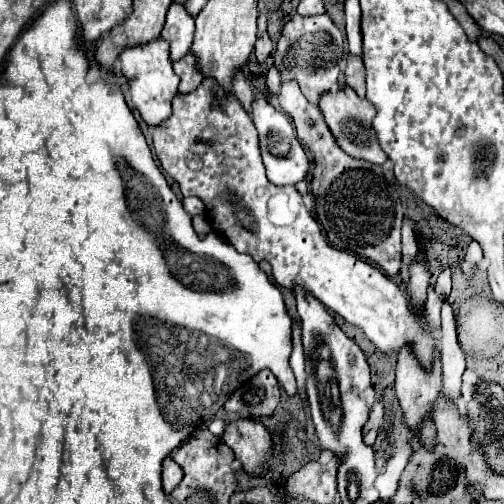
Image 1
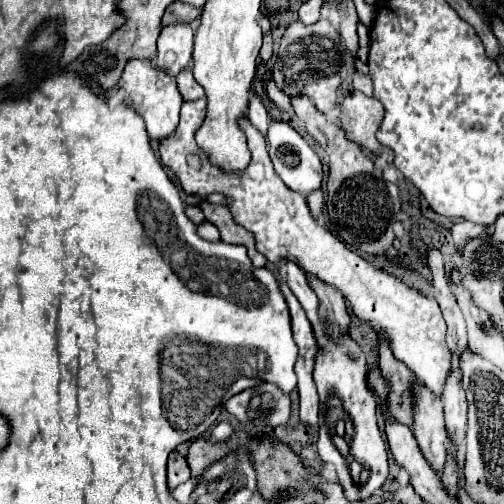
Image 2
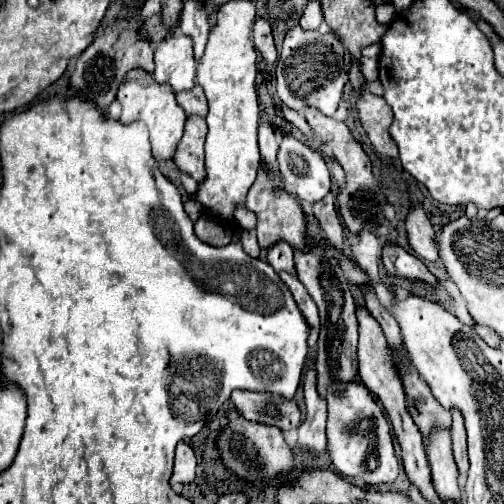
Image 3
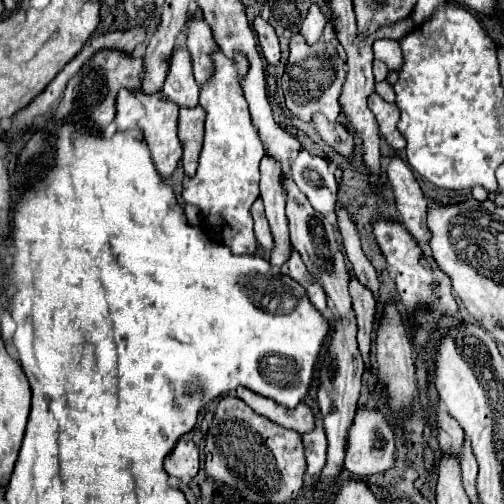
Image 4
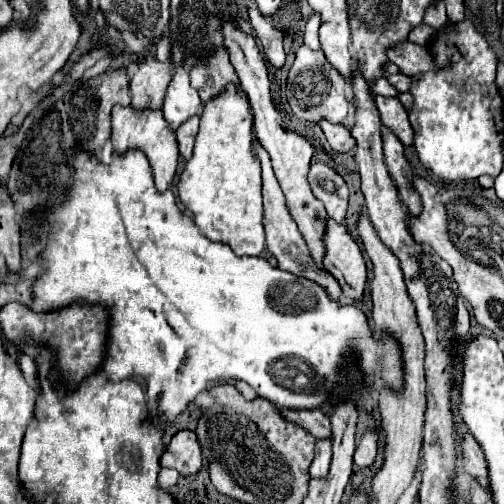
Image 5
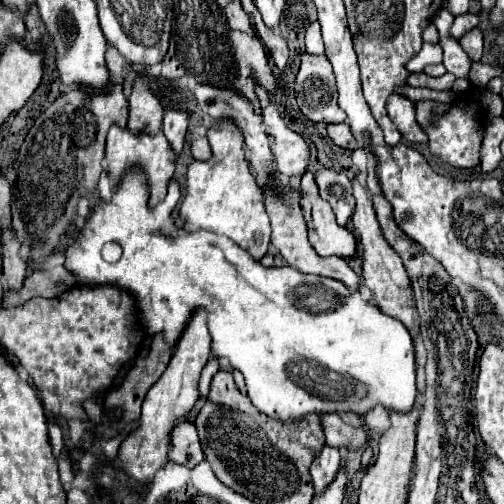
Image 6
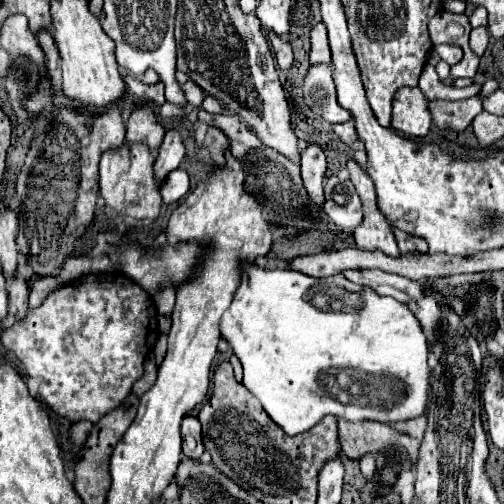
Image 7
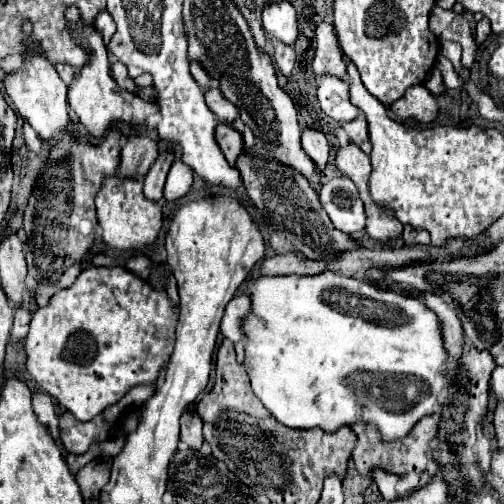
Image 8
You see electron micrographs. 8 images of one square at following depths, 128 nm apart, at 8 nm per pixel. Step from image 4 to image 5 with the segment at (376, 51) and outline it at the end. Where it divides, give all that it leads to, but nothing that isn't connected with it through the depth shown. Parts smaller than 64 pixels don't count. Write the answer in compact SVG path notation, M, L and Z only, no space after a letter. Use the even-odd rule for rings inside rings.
M408 40L392 44L386 50L386 56L390 62L394 62L400 72L405 75L414 75L432 68L432 58L425 46L416 46Z

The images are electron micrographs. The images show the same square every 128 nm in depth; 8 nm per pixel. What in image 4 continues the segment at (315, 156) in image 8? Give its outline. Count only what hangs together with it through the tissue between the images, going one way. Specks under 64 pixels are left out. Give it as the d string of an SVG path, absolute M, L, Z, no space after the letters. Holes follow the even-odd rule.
M356 278L350 280L350 296L352 296L354 312L358 316L358 346L366 368L370 368L370 346L372 346L370 334L374 328L376 302L374 302L374 296L368 294L368 290Z

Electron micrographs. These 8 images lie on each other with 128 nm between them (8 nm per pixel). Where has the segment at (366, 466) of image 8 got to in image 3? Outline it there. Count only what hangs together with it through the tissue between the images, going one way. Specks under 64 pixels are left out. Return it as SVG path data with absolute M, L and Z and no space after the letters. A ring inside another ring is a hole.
M234 390L230 400L240 412L240 416L244 416L246 420L276 426L282 432L300 426L300 410L296 402L286 400L278 394Z

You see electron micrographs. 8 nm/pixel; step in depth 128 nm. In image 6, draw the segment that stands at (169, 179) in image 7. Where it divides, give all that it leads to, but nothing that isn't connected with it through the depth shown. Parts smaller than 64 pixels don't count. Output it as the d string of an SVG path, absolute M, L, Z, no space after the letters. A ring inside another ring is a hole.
M130 168L120 178L112 198L108 202L100 200L77 231L74 243L64 250L64 268L74 276L76 284L120 286L136 298L144 348L150 346L156 334L162 334L172 354L192 314L204 310L212 338L210 356L228 358L230 366L242 372L252 404L272 418L294 422L310 412L366 414L376 404L394 412L412 410L416 400L416 356L412 336L400 320L384 316L374 304L362 300L360 292L350 292L338 280L304 276L288 266L266 268L226 236L216 236L208 230L186 232L176 228L172 210L180 200L180 186L174 180L166 198L154 208L148 208L148 198L145 174L140 168ZM106 242L122 246L122 258L116 264L108 264L100 256Z

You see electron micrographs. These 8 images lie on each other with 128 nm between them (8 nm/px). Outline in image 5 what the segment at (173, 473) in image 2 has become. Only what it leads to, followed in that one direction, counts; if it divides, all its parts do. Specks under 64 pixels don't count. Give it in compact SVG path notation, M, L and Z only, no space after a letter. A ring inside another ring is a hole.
M180 430L160 458L164 468L174 468L182 476L192 476L202 468L202 450L198 438L190 430Z

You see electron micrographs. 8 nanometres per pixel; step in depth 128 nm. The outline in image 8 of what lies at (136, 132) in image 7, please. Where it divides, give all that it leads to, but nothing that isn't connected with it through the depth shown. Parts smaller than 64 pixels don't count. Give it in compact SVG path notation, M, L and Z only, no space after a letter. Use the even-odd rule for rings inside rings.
M130 134L122 148L122 162L118 166L118 176L144 178L148 168L158 156L158 144L146 134Z

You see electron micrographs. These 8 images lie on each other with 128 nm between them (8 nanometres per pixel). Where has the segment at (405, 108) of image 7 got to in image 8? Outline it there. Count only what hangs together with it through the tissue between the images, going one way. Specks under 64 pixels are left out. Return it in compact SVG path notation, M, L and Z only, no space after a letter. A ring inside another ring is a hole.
M420 84L420 86L410 86L406 94L390 106L390 110L394 112L398 122L404 122L406 118L414 118L416 122L430 124L438 116L438 102Z

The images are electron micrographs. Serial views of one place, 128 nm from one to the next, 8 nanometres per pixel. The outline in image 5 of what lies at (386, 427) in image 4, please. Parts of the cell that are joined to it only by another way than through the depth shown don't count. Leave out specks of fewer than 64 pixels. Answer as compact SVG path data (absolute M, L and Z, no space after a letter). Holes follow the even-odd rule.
M366 430L356 446L354 454L354 464L360 468L368 468L374 464L378 454L378 432L376 430Z

